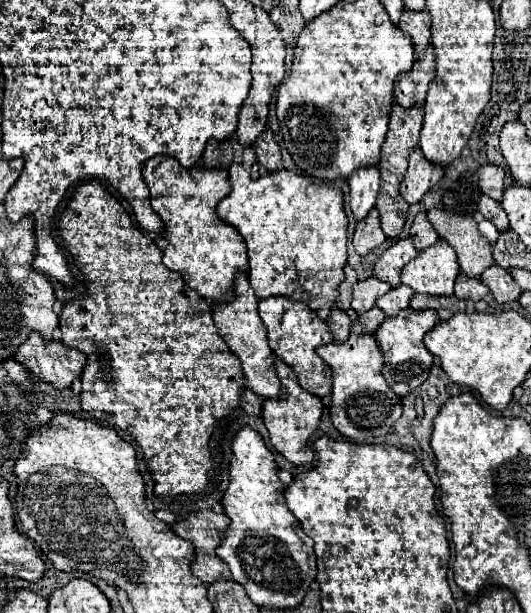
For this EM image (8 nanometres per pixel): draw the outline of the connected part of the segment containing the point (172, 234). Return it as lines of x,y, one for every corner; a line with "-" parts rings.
158,154
144,164
144,180
150,188
154,212
166,226
168,248
162,264
180,272
186,286
210,302
230,302
234,298
234,278
238,272
248,274
248,256
242,236
216,216
218,202
230,192
228,170
182,168
178,160

